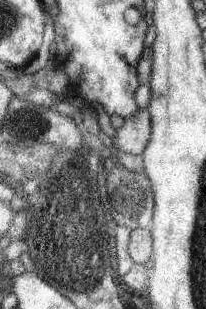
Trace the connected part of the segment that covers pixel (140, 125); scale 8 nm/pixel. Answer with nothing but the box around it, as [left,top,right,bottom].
[112,108,151,154]

